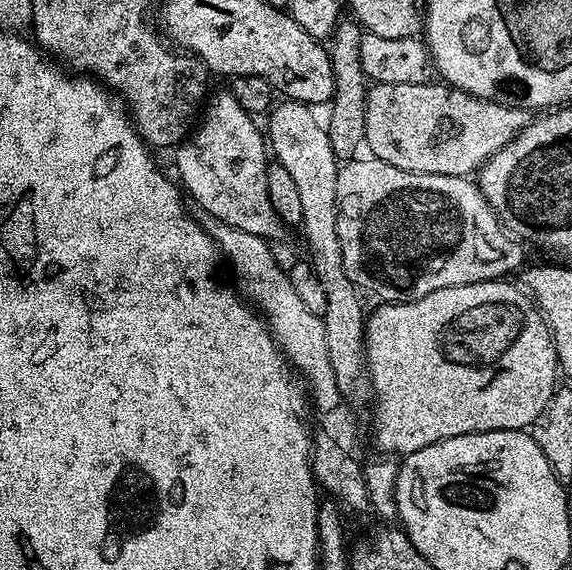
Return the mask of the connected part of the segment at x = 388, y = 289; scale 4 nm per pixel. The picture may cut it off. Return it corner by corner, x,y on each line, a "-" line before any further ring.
355,157
344,162
337,173
337,237
341,241
343,268
356,287
364,292
372,291
384,303
408,303
421,297
429,297
429,293
437,293
437,289
449,289
453,285
469,285
484,283
490,279
502,279
510,276
510,271
518,272
524,266
524,244
516,239
499,221
495,210
487,204
487,199
479,191
478,182
461,175
426,175
413,173
405,169
397,169
385,161
374,157

